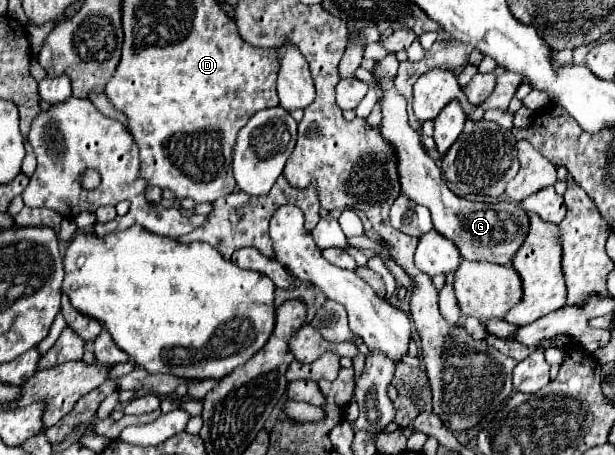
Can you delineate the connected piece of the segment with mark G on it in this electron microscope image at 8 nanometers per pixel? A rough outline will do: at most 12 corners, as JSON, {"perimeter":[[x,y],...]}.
{"perimeter":[[395,54],[373,72],[401,192],[471,262],[509,264],[529,234],[511,202],[455,196],[409,128]]}

